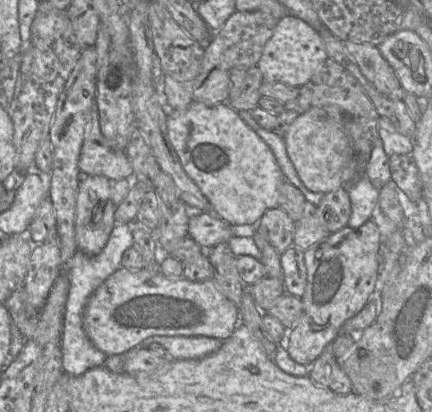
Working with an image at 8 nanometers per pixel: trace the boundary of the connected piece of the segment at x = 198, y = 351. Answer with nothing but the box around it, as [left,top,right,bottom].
[140,335,223,360]

